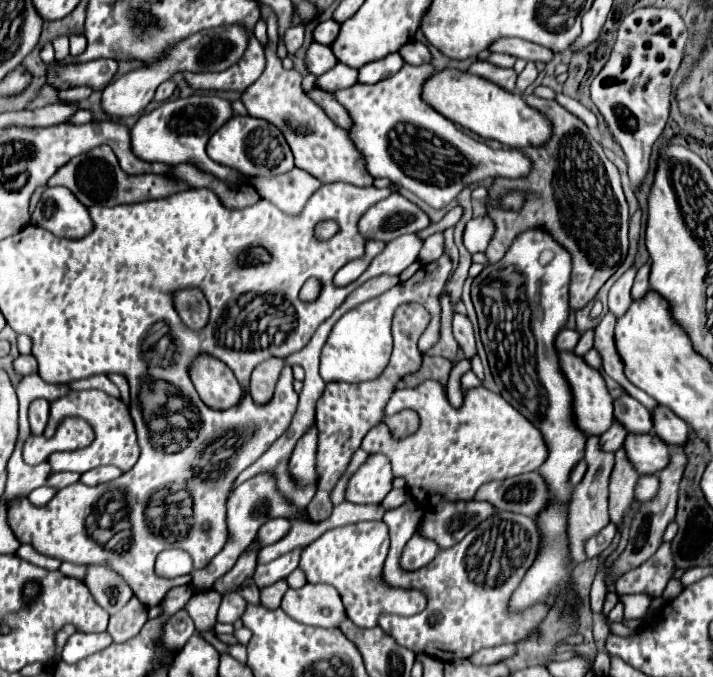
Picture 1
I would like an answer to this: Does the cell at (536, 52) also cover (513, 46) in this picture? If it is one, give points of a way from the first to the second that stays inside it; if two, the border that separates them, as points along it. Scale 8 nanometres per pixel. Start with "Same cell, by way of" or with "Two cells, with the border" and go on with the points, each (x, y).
Same cell, by way of (525, 51)

